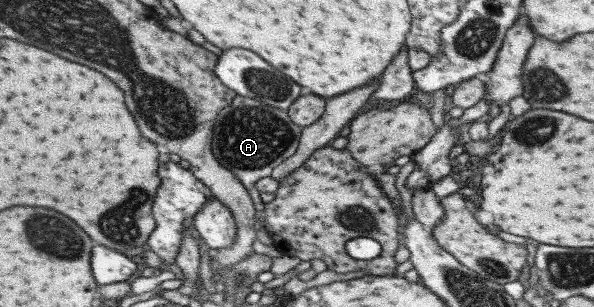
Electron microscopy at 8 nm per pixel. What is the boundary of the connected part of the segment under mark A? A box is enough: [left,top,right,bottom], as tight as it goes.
[210,95,301,223]

